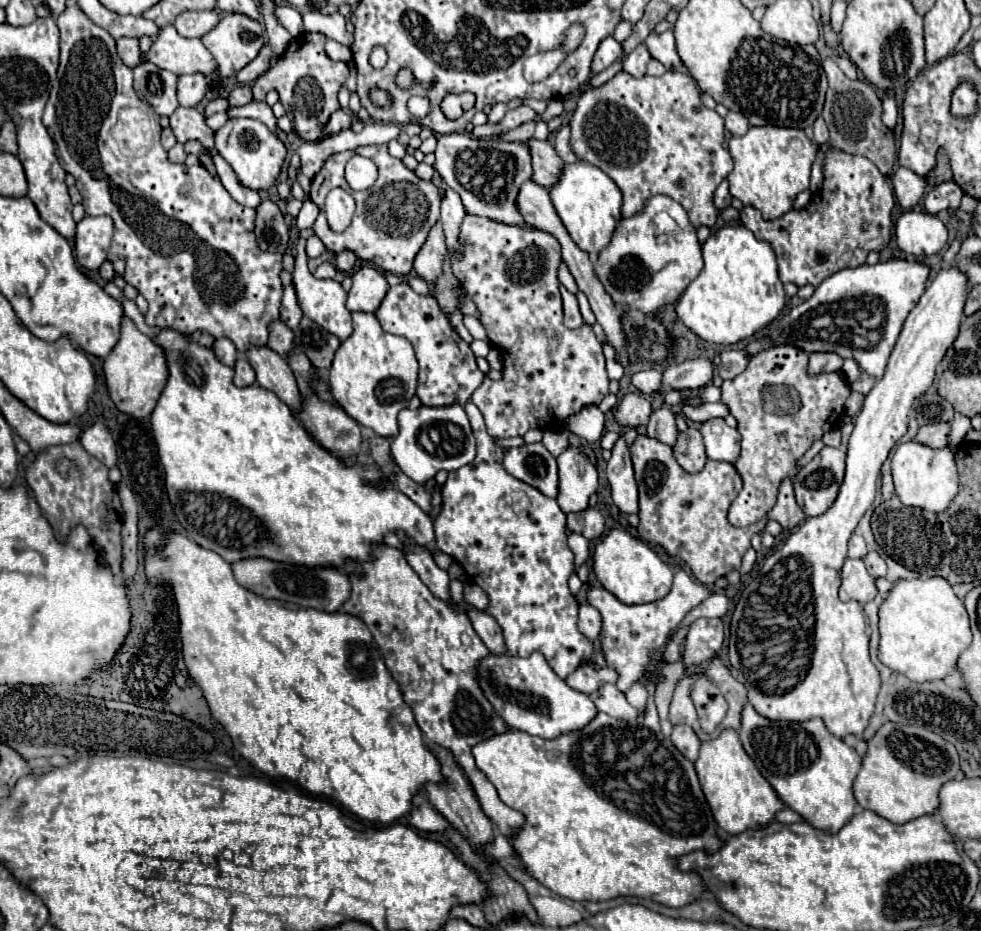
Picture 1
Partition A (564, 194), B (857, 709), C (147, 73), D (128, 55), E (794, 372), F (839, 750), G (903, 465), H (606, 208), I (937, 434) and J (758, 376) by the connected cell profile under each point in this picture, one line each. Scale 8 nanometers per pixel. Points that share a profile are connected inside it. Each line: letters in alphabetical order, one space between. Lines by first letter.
A H
B
C
D
E J
F
G
I

